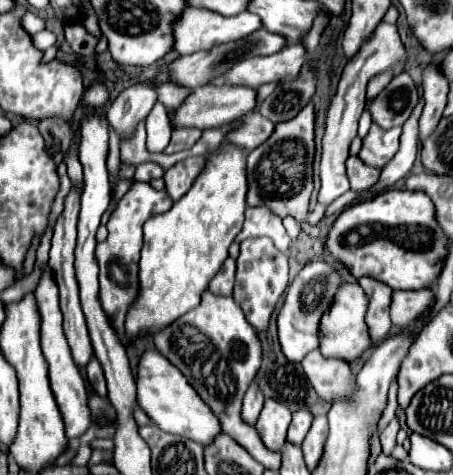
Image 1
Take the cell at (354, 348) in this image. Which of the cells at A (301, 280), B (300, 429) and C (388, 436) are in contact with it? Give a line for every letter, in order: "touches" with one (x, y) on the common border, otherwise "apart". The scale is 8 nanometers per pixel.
A: touches (325, 312)
B: apart
C: apart

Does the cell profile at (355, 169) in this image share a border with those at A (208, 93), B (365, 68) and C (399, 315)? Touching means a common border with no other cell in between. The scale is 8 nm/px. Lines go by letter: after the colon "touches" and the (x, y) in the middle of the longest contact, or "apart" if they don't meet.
A: apart
B: touches (346, 173)
C: apart

